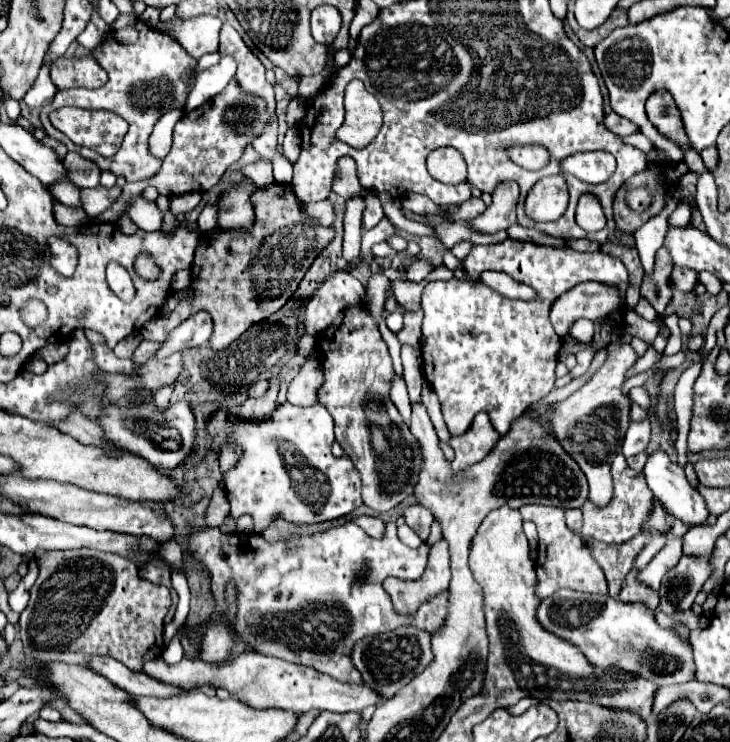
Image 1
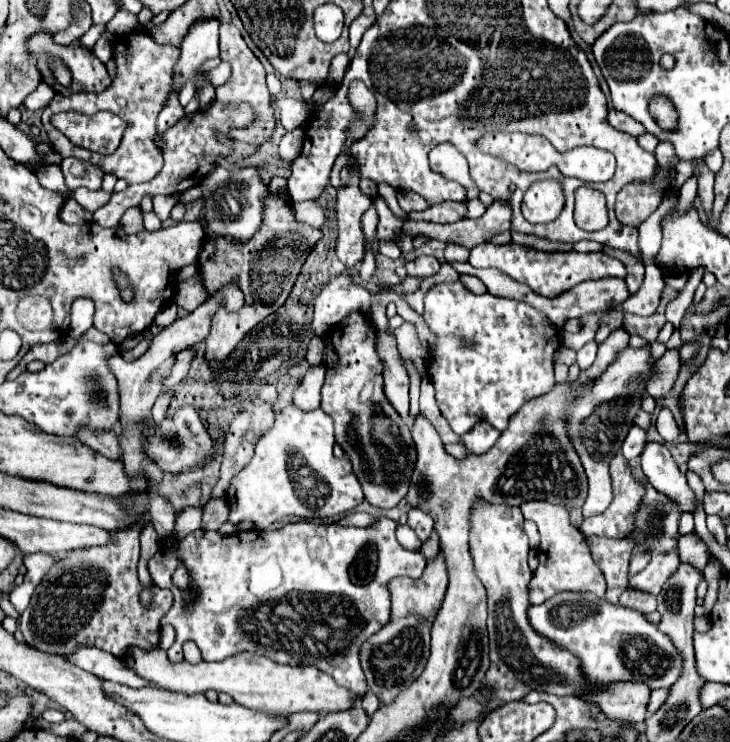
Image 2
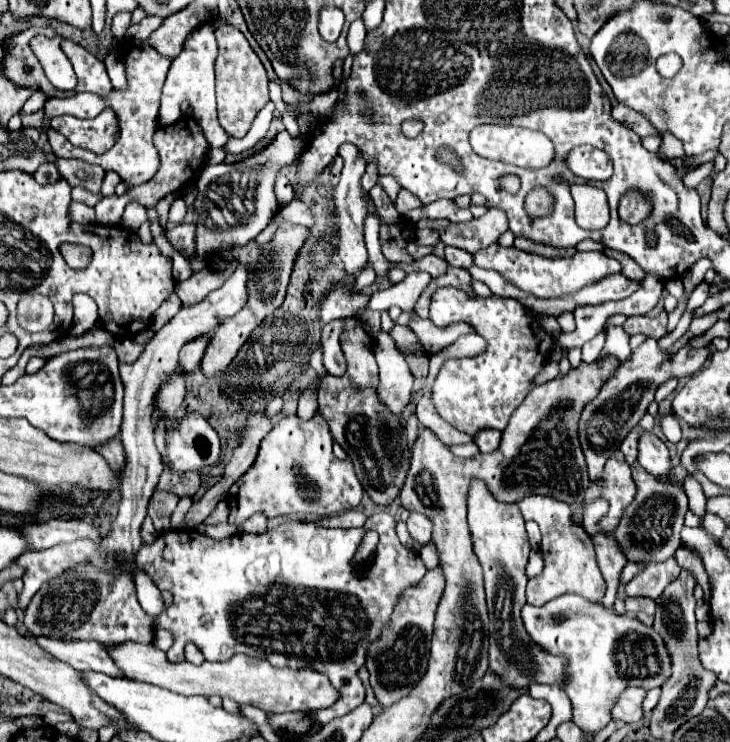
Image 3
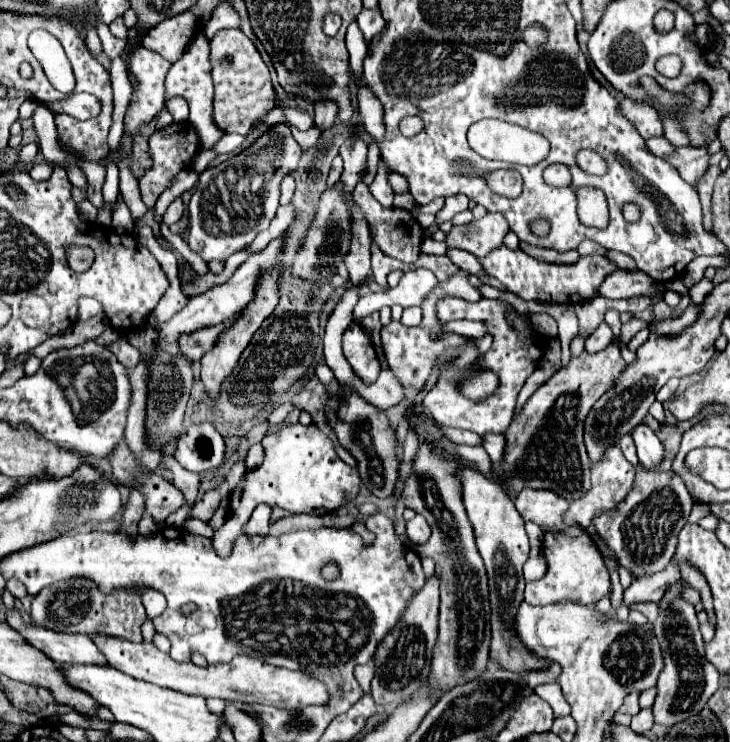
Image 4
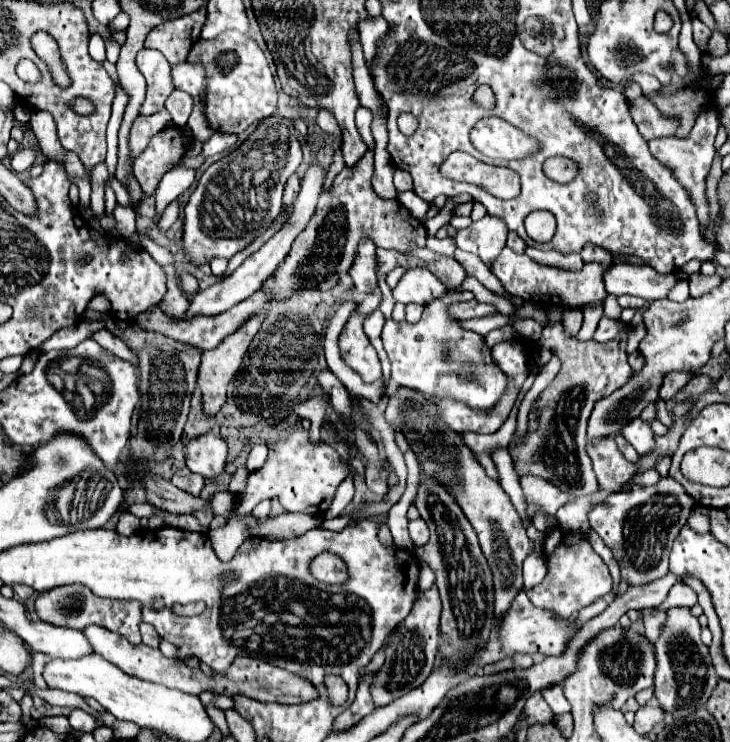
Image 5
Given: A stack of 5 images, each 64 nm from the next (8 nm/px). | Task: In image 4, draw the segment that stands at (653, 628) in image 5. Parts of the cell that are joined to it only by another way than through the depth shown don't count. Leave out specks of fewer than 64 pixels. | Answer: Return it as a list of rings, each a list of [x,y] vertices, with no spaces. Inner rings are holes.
[[[632,604],[630,610],[642,612],[642,614],[650,620],[650,626],[652,626],[652,622],[654,622],[656,616],[658,616],[658,606],[656,606],[656,604]]]

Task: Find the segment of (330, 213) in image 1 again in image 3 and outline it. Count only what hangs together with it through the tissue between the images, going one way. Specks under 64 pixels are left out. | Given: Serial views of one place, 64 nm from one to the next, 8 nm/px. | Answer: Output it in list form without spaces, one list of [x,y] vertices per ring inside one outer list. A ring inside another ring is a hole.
[[[292,200],[288,206],[284,206],[282,214],[278,216],[280,220],[288,220],[288,222],[294,222],[294,224],[302,224],[306,228],[312,228],[314,226],[314,216],[310,212],[310,208],[302,202],[302,200]]]

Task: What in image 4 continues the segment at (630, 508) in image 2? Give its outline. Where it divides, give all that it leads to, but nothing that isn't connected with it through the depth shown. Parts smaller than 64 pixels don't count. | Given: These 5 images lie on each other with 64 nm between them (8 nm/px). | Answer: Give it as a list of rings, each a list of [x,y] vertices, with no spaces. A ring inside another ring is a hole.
[[[618,446],[610,448],[606,456],[592,468],[592,488],[580,500],[570,502],[570,510],[566,512],[566,524],[570,526],[578,524],[580,528],[588,528],[594,508],[616,508],[616,504],[620,504],[620,500],[624,500],[624,496],[628,496],[628,492],[632,490],[632,480],[634,480],[634,466],[628,464]]]

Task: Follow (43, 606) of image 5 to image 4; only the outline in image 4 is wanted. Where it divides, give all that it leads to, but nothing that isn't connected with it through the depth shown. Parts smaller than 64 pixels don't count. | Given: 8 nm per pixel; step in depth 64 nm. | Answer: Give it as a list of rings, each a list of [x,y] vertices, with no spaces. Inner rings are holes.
[[[60,580],[56,584],[50,584],[48,588],[42,588],[32,598],[30,618],[32,624],[56,632],[86,636],[106,634],[132,642],[142,642],[140,626],[146,620],[146,612],[140,602],[140,596],[132,596],[132,592],[112,592],[112,596],[108,596],[100,592],[100,588],[92,584],[92,580]]]

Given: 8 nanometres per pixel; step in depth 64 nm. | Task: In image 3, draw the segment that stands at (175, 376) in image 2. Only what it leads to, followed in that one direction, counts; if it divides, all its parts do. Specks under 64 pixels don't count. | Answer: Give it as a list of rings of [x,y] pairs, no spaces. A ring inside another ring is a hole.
[[[196,338],[196,340],[188,342],[188,344],[184,346],[184,352],[180,352],[178,372],[182,372],[182,374],[192,372],[192,370],[198,366],[198,362],[202,360],[202,354],[204,354],[206,346],[208,346],[208,340],[206,340],[206,338]]]

